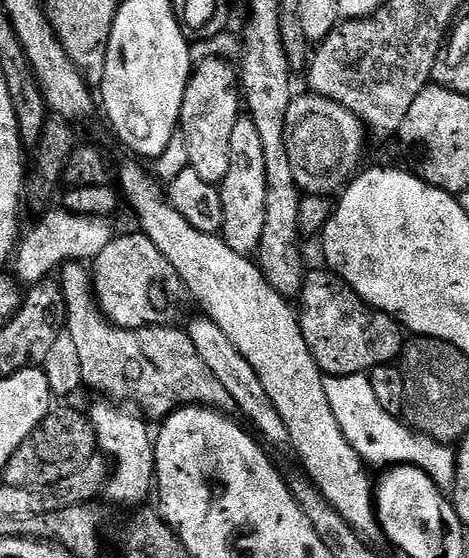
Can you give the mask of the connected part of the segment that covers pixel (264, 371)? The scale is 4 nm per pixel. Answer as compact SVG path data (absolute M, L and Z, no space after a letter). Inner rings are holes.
M129 158L119 168L119 188L124 199L126 196L137 211L140 231L163 250L177 273L185 279L185 287L196 303L198 300L205 307L202 308L204 315L221 327L256 369L273 405L284 419L291 444L298 448L310 472L321 482L322 494L349 515L350 527L372 538L379 531L375 480L369 477L370 469L341 429L325 389L326 373L313 357L294 305L292 308L289 305L292 303L269 285L249 256L227 246L220 235L197 230L170 203L162 181L151 172L149 176L141 164L144 163Z

